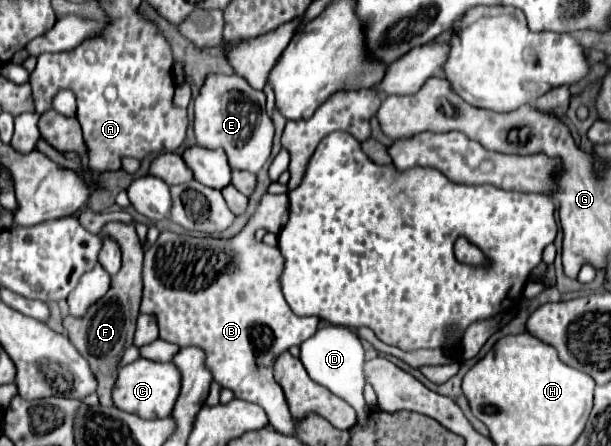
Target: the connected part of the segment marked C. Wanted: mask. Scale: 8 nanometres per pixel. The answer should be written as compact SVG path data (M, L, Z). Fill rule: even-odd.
M138 358L132 364L122 366L114 386L114 404L116 408L136 414L140 418L166 418L172 414L174 404L180 394L180 370L172 362L152 362Z

